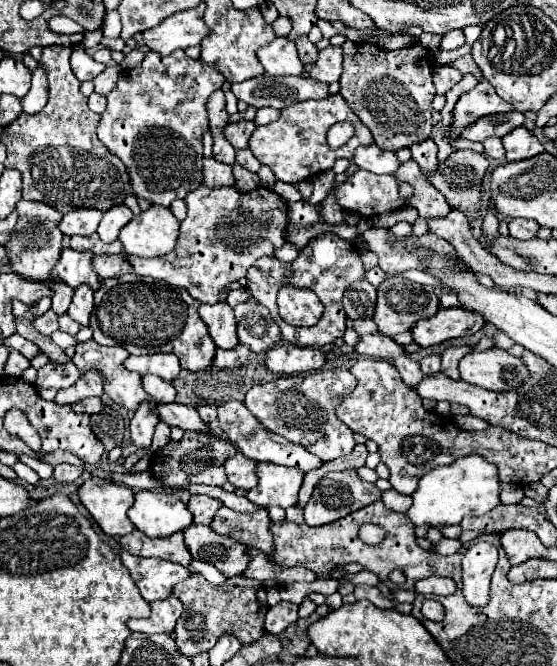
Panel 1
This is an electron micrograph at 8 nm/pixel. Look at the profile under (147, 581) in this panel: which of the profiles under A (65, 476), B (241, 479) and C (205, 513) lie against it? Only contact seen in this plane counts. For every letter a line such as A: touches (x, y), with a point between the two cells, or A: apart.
A: apart
B: apart
C: apart

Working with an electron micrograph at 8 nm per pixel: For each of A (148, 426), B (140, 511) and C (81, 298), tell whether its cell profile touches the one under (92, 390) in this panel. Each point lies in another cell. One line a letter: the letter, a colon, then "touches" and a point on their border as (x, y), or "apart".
A: apart
B: apart
C: apart

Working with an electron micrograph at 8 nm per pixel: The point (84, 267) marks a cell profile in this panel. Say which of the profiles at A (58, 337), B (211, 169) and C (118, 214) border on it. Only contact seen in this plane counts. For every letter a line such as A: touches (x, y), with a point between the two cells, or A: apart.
A: apart
B: apart
C: apart

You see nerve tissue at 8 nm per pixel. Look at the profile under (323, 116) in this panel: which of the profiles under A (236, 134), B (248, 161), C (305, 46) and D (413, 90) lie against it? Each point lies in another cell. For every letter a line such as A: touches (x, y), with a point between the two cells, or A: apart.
A: touches (250, 136)
B: touches (254, 154)
C: apart
D: touches (358, 116)

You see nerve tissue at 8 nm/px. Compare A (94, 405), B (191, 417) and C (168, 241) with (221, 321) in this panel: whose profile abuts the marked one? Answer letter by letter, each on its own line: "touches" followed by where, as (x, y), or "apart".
A: apart
B: apart
C: apart

